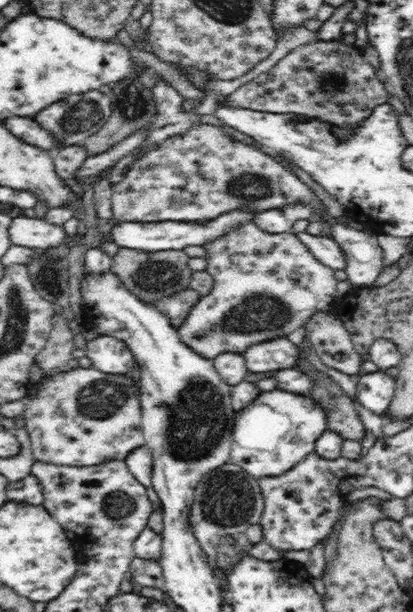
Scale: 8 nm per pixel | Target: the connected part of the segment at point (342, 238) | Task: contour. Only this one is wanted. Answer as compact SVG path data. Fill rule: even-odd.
M334 222L330 236L342 247L346 255L346 274L352 289L371 287L383 272L383 250L377 235L350 227L348 222Z

